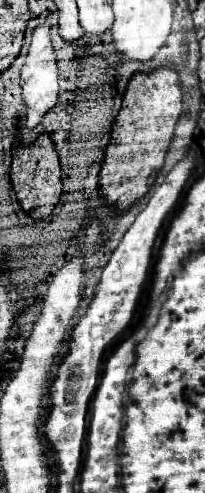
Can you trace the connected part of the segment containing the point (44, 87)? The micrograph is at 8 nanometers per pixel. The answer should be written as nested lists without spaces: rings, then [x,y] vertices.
[[[48,22],[38,26],[32,34],[30,50],[24,60],[24,66],[20,70],[20,88],[22,88],[22,100],[26,104],[26,128],[38,126],[42,116],[58,102],[58,66],[56,66],[56,52],[50,42],[50,26]]]

